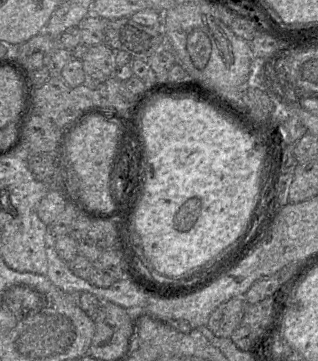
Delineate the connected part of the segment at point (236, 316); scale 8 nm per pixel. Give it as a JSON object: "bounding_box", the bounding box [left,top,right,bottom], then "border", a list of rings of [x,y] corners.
{"bounding_box":[207,297,245,338],"border":[[[233,297],[221,303],[209,316],[207,327],[217,337],[229,338],[242,324],[245,312],[243,297]]]}

